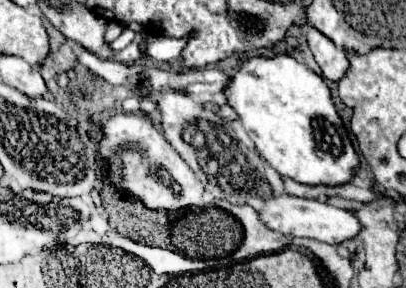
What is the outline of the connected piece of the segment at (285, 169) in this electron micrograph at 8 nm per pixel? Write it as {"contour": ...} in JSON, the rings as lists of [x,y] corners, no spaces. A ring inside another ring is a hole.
{"contour":[[[279,54],[275,58],[249,58],[237,74],[231,76],[231,84],[225,88],[225,98],[241,116],[241,124],[255,142],[259,154],[279,174],[309,186],[343,186],[357,174],[359,156],[347,130],[341,128],[343,124],[327,84],[293,56]],[[323,118],[327,118],[329,124],[327,148],[319,148],[317,144],[319,140],[323,146]]]}

